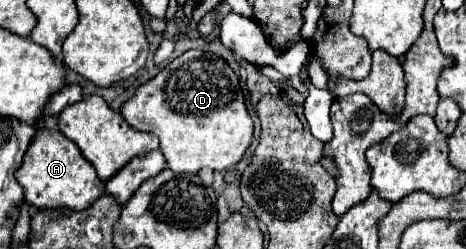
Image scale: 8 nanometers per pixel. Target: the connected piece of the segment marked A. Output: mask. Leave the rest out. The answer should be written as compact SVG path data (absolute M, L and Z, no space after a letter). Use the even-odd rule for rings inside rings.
M56 127L40 129L26 149L24 163L16 171L18 183L24 187L24 197L38 209L68 207L74 211L88 209L106 191L104 181L96 175L96 169L82 157L80 149L66 139Z

